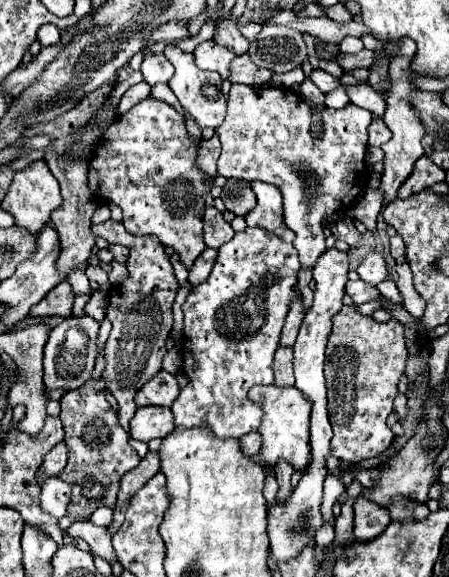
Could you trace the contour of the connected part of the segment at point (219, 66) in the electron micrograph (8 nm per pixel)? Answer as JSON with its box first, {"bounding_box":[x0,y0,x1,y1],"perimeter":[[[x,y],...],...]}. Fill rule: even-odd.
{"bounding_box":[196,40,236,80],"perimeter":[[[214,40],[202,42],[196,50],[196,66],[202,70],[214,70],[220,74],[222,80],[230,78],[230,62],[236,58],[234,50],[230,48],[222,48],[218,44],[214,44]]]}

